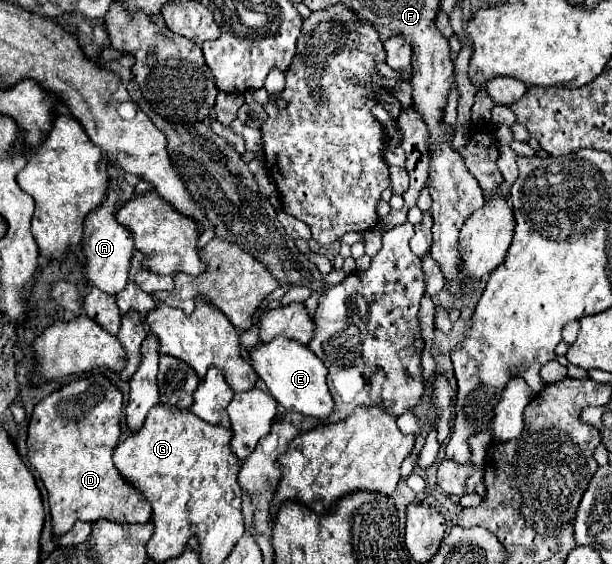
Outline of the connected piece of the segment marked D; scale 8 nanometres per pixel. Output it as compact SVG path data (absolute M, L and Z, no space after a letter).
M90 373L78 377L70 385L44 397L32 413L28 425L28 459L32 467L40 473L40 479L48 491L50 515L52 515L52 535L60 537L68 533L76 521L118 521L118 523L148 523L152 517L152 507L144 497L130 487L112 463L112 451L120 437L120 417L122 417L122 393L114 387L102 373Z

